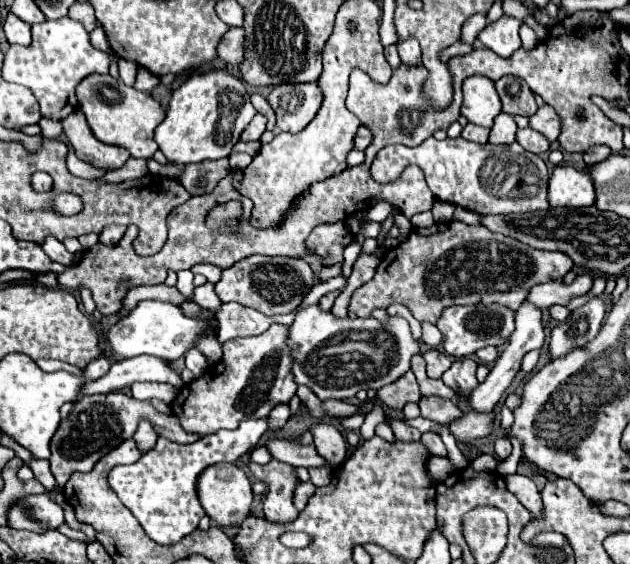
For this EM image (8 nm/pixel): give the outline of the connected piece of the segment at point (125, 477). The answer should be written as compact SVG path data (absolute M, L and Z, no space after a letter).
M252 419L240 423L236 431L220 429L212 435L198 439L196 443L182 445L166 437L158 437L152 451L142 453L142 457L132 465L118 465L110 471L108 481L120 501L132 511L140 521L146 535L160 545L170 545L186 537L198 527L198 521L206 515L196 493L198 477L208 465L216 463L236 463L242 455L256 447L262 433L266 433L268 419Z

